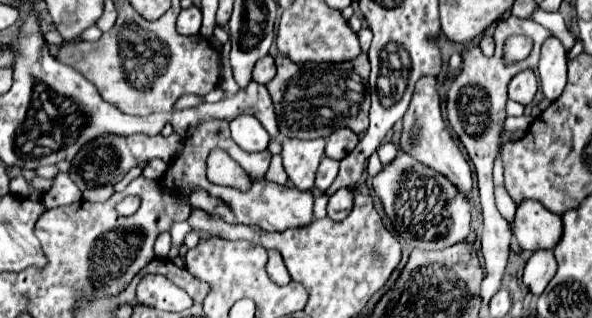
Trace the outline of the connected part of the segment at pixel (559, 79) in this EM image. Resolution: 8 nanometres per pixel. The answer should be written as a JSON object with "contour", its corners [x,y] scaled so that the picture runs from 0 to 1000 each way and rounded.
{"contour":[[[931,116],[914,148],[910,186],[910,255],[924,311],[938,318],[951,292],[958,261],[958,192],[954,192],[954,148],[944,123]]]}

